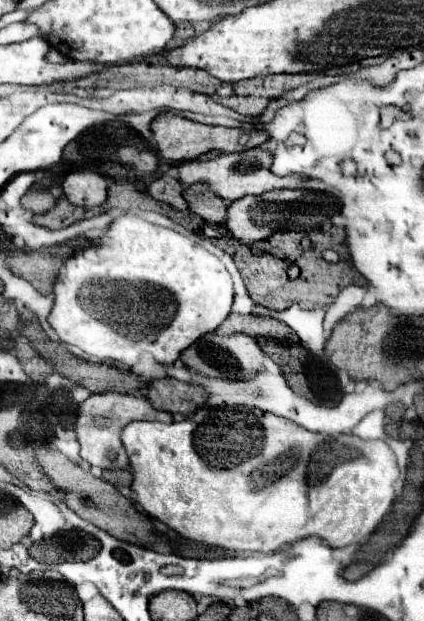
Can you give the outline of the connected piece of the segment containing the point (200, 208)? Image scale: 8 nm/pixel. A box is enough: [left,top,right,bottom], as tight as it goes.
[185,188,227,222]

